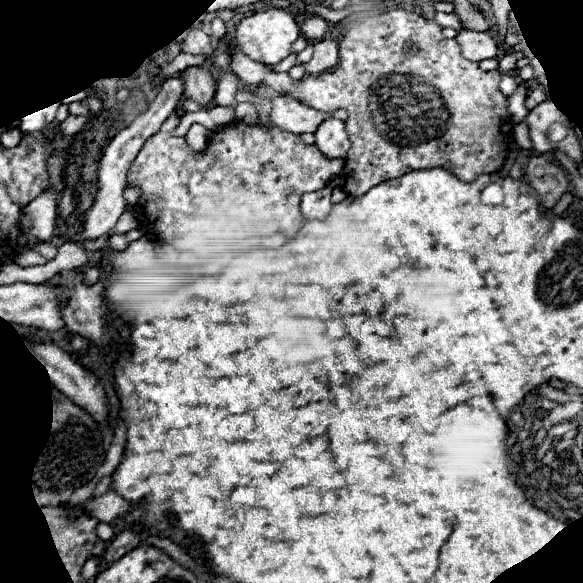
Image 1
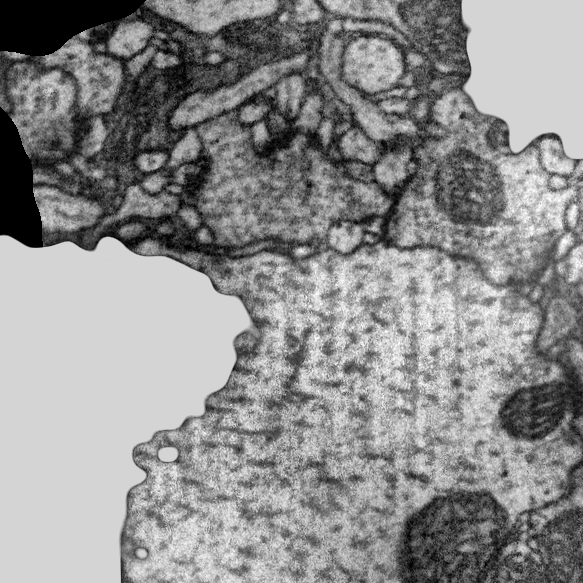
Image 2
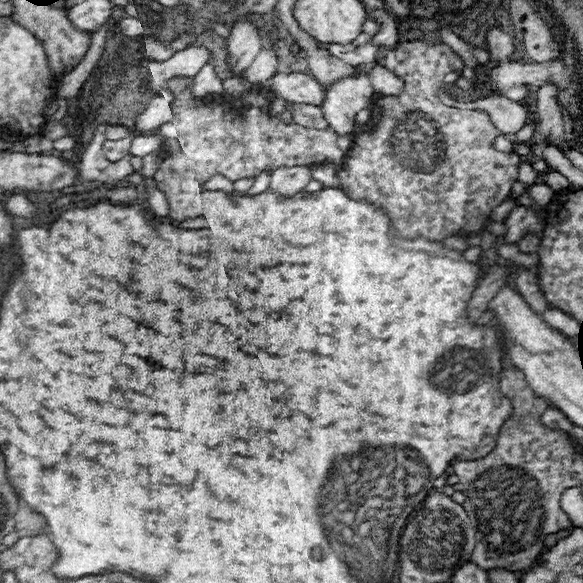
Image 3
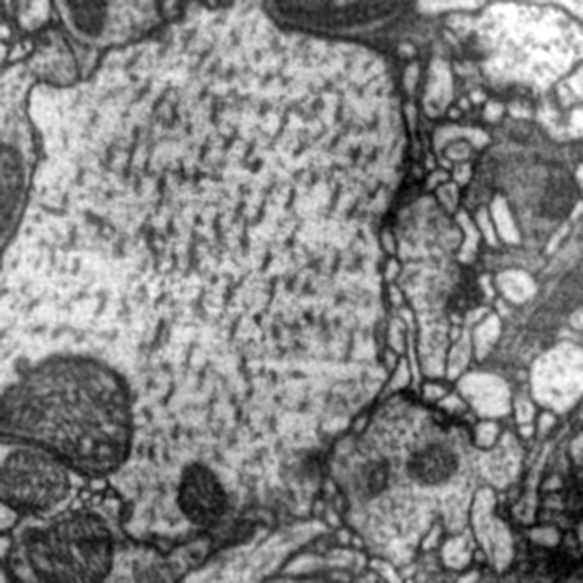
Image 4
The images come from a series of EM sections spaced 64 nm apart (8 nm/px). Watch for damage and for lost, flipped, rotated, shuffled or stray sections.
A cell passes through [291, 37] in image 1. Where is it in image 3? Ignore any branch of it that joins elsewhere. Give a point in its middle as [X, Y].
[330, 14]

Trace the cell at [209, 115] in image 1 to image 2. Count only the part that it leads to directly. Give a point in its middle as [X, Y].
[249, 114]

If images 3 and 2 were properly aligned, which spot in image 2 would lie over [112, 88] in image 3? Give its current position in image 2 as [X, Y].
[148, 119]

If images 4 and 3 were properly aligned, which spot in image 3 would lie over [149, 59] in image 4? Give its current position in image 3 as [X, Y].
[22, 459]

